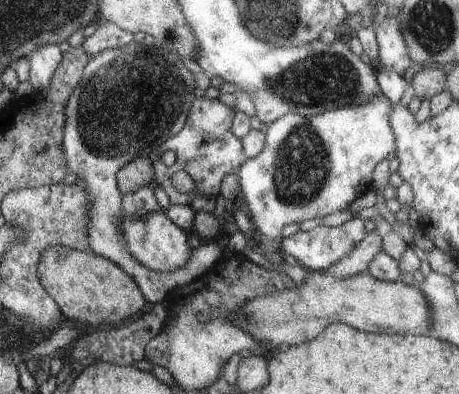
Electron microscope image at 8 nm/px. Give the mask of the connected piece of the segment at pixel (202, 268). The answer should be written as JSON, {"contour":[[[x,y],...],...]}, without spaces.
{"contour":[[[132,41],[122,47],[108,48],[93,55],[86,65],[83,65],[80,81],[72,88],[63,109],[65,118],[61,151],[67,167],[67,179],[76,182],[77,186],[82,186],[89,199],[88,249],[116,263],[126,275],[132,275],[145,301],[152,304],[161,302],[173,290],[184,287],[206,274],[222,256],[213,241],[201,241],[191,249],[187,262],[181,268],[171,272],[157,272],[138,263],[129,251],[125,250],[124,238],[121,236],[121,193],[116,187],[116,174],[123,165],[134,158],[158,151],[160,143],[182,129],[186,111],[194,97],[193,90],[196,88],[193,79],[193,74],[176,56],[158,53],[152,46]]]}

